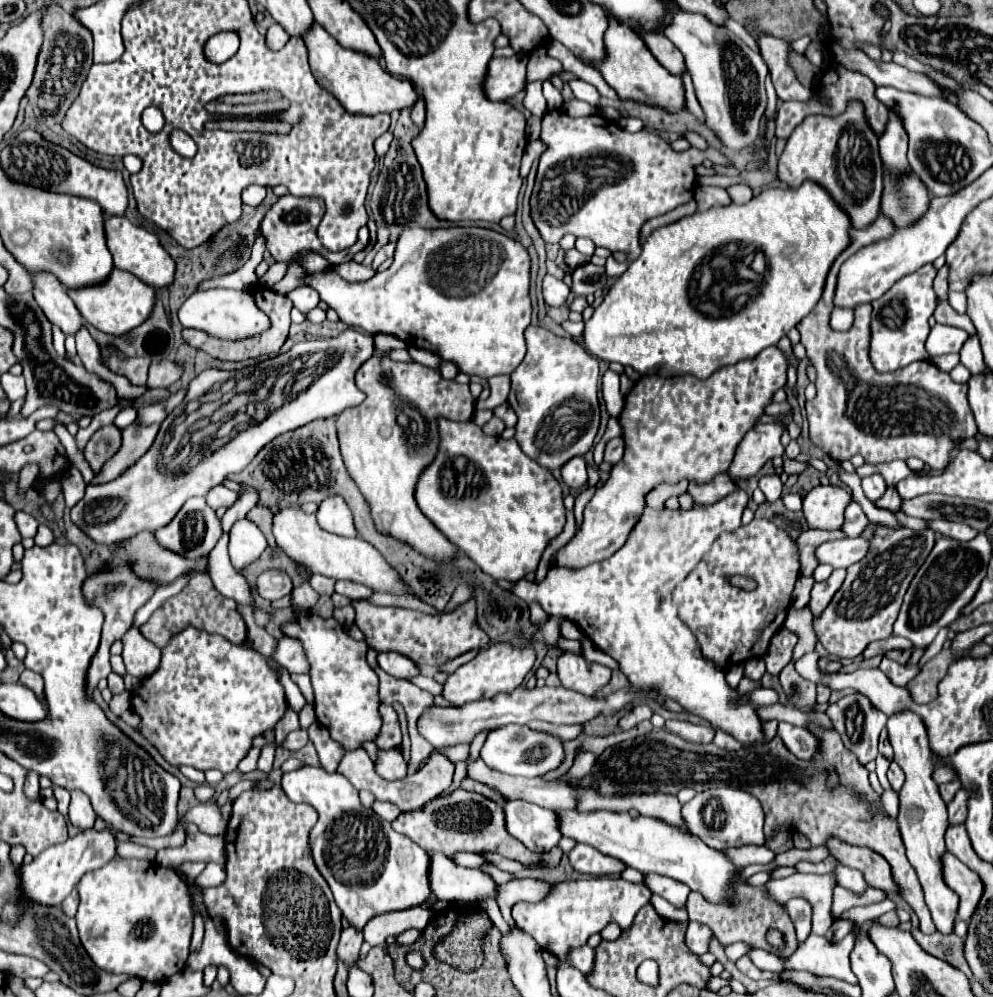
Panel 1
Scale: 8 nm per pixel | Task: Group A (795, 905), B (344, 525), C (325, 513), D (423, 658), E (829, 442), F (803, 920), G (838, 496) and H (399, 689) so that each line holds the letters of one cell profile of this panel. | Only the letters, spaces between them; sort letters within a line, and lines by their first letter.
A F
B C
D
E
G
H

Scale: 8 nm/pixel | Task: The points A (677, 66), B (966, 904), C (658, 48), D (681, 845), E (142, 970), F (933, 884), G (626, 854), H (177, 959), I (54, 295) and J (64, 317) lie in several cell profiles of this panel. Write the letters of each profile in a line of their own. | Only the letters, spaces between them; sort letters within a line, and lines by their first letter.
A C
B
D G
E H
F
I J

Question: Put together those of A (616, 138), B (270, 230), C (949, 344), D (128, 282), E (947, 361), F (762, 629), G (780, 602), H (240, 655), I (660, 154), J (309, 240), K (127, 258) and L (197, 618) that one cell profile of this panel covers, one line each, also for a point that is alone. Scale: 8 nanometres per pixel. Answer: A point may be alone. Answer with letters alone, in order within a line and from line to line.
A I
B J
C
D
E
F G
H
K
L

